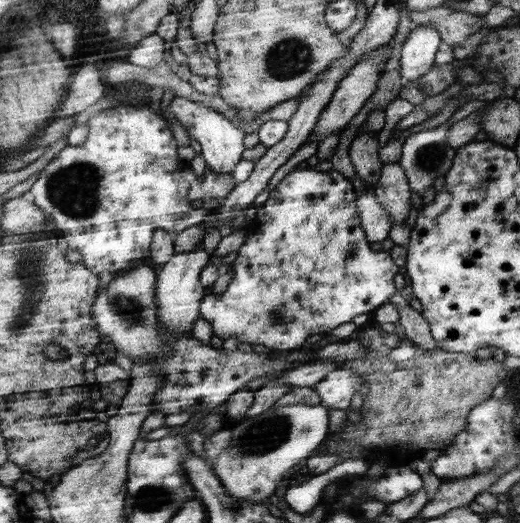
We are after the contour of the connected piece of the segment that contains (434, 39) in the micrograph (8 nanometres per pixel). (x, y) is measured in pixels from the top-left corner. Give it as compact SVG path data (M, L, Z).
M415 24L401 48L401 86L406 86L419 78L423 77L425 73L429 72L433 68L435 60L435 54L441 46L440 32L433 28L431 25Z

